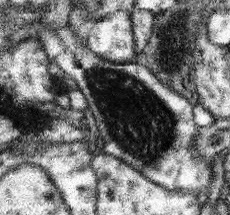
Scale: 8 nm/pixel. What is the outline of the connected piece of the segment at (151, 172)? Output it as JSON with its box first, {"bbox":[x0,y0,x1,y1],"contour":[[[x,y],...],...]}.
{"bbox":[20,18,212,195],"contour":[[[33,18],[20,28],[31,28],[37,33],[38,42],[43,43],[43,50],[55,66],[63,70],[65,77],[76,82],[75,88],[82,93],[87,100],[87,110],[93,114],[97,122],[99,136],[103,138],[103,152],[113,158],[123,158],[123,162],[131,162],[131,166],[139,166],[151,182],[158,182],[159,186],[165,187],[168,191],[187,191],[189,194],[197,195],[199,190],[207,190],[211,179],[212,164],[205,164],[196,157],[192,147],[192,140],[196,133],[197,126],[193,123],[189,99],[180,95],[177,91],[168,87],[165,83],[157,80],[147,66],[139,63],[112,63],[107,59],[99,58],[89,47],[85,39],[77,40],[75,34],[69,30],[69,26],[61,28],[47,28]]]}

